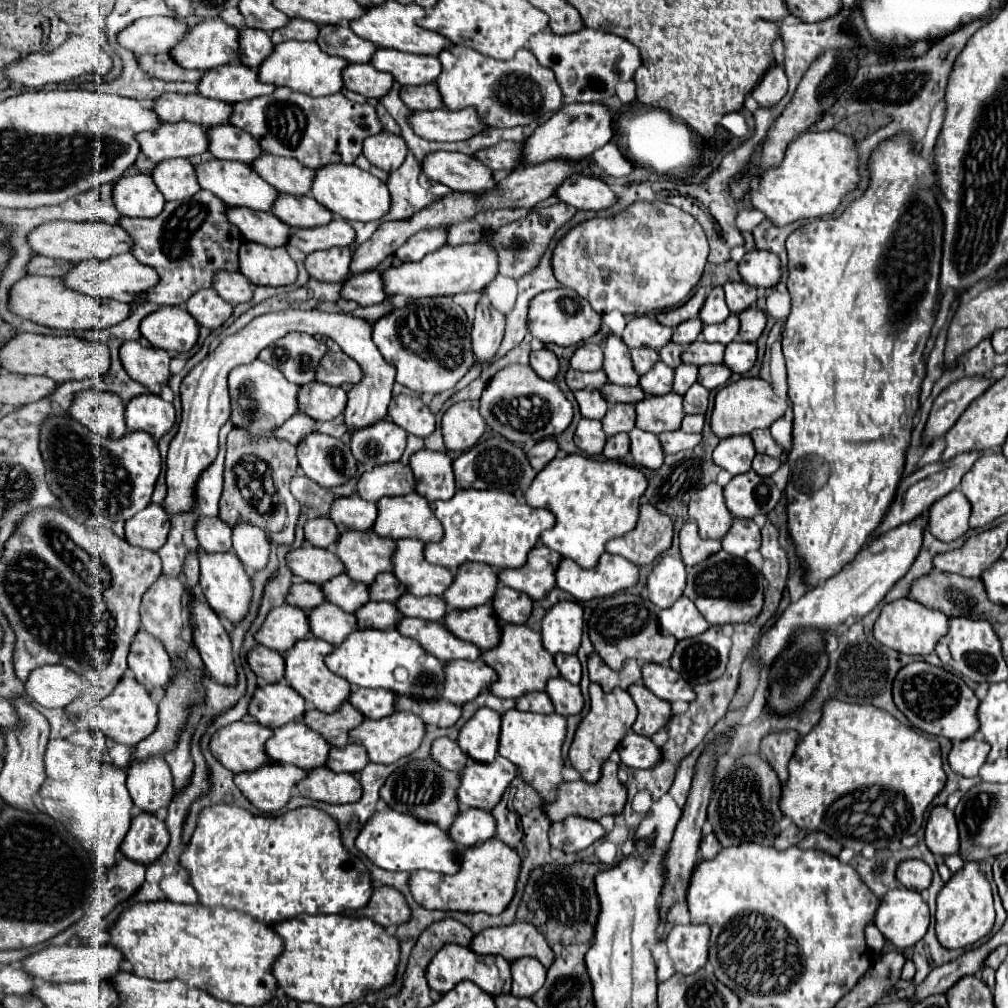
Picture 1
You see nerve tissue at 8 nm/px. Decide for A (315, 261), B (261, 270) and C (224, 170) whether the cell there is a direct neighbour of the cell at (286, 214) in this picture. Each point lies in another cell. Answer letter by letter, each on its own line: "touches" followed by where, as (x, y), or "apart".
A: apart
B: apart
C: touches (274, 202)

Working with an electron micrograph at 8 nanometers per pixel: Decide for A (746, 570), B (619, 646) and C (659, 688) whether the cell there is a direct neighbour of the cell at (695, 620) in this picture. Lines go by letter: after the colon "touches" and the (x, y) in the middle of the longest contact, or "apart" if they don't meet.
A: touches (697, 609)
B: touches (661, 631)
C: apart

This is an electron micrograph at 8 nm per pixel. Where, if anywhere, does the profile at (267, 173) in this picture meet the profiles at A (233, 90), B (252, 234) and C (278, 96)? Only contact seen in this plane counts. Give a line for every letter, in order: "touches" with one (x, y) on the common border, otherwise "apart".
A: apart
B: apart
C: touches (291, 157)

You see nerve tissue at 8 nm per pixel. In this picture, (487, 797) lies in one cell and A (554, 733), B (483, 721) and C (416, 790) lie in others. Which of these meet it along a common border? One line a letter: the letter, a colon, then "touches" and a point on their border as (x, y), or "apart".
A: touches (508, 759)
B: touches (483, 762)
C: touches (458, 786)

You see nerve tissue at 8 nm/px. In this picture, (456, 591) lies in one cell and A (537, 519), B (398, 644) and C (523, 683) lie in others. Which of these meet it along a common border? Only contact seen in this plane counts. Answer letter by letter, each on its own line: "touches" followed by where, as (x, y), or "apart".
A: touches (478, 562)
B: apart
C: apart

